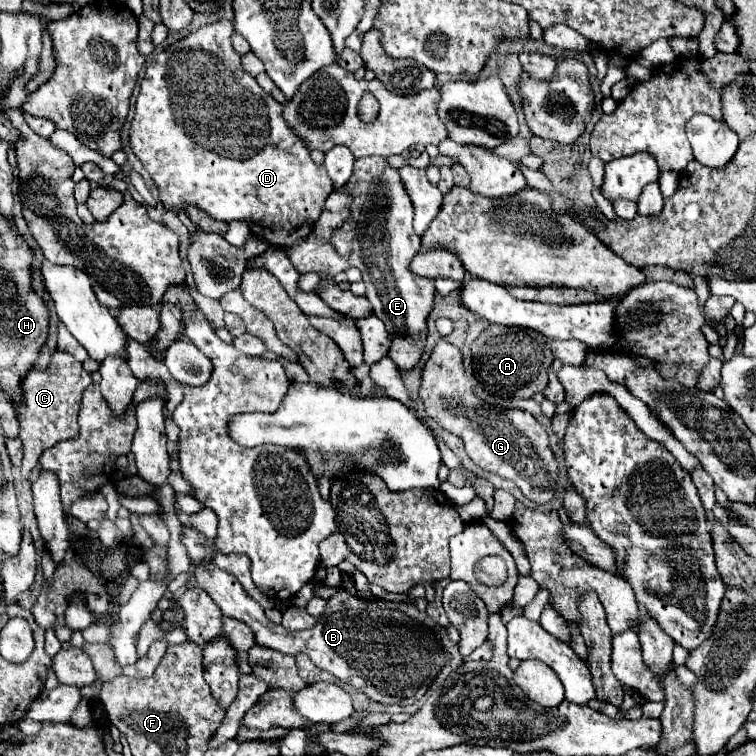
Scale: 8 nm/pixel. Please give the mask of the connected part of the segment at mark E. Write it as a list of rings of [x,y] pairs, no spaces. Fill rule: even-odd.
[[[385,168],[385,172],[371,182],[361,214],[361,228],[355,234],[349,260],[343,260],[333,246],[319,246],[319,242],[313,238],[299,242],[299,246],[287,250],[287,254],[301,274],[319,272],[319,266],[327,266],[331,274],[339,274],[349,266],[359,268],[367,286],[367,298],[373,304],[373,312],[391,334],[393,344],[389,358],[401,370],[409,370],[419,362],[421,356],[421,346],[427,334],[425,318],[433,306],[435,286],[431,278],[419,278],[407,270],[411,258],[419,252],[421,238],[413,230],[413,206],[399,182],[399,172],[395,168]]]

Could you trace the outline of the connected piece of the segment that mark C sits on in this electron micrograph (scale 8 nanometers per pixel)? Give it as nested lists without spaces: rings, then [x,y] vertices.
[[[55,350],[51,354],[51,362],[43,372],[29,372],[23,382],[23,398],[15,404],[17,406],[17,420],[21,424],[19,440],[23,442],[23,466],[21,474],[23,478],[29,478],[31,472],[37,466],[37,456],[47,450],[49,446],[55,446],[61,440],[75,438],[79,434],[79,404],[83,390],[91,384],[89,372],[81,366],[81,362],[75,360],[73,354]]]

